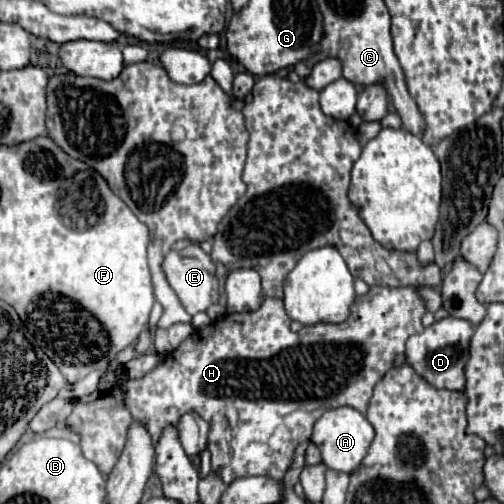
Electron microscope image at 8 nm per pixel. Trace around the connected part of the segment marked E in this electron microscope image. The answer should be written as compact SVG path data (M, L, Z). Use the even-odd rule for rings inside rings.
M189 244L185 250L177 252L171 250L165 260L163 260L163 272L167 276L169 286L173 288L173 292L177 294L177 298L181 300L183 308L193 316L197 312L207 310L213 302L217 302L219 298L219 282L215 278L215 264L211 262L209 254L205 254L199 244Z

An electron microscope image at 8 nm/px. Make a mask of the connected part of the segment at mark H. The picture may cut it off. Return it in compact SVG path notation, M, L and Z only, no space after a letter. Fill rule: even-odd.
M371 286L369 292L365 296L357 296L355 302L351 304L351 314L345 322L341 324L315 324L315 326L309 326L309 334L293 334L289 324L289 316L285 314L283 310L283 300L281 298L265 298L263 304L257 308L257 310L251 310L251 312L243 312L243 314L227 314L225 318L217 320L217 322L211 322L209 326L193 332L175 352L171 352L169 356L165 356L163 362L159 362L151 372L147 372L143 378L137 378L137 380L125 380L123 382L123 402L125 402L125 408L131 412L133 420L135 422L141 422L147 432L151 434L153 438L153 444L159 442L165 426L175 426L179 424L179 418L183 414L199 414L203 420L207 420L211 424L211 434L209 434L209 452L211 452L211 466L213 470L219 468L219 478L229 484L233 482L235 478L241 478L241 476L267 476L267 478L273 478L273 480L281 480L285 476L285 472L289 470L291 466L291 460L293 460L293 452L295 448L309 440L311 438L311 430L313 430L313 422L327 410L327 408L333 408L333 406L351 406L355 410L361 410L365 412L367 410L367 404L369 404L369 398L371 398L371 392L373 392L373 386L385 376L385 372L393 366L393 360L397 354L401 354L405 350L405 342L409 336L417 334L423 330L421 326L421 318L425 314L425 304L421 302L419 294L417 294L417 288L415 286L401 286L401 288L389 288L389 286ZM229 408L235 408L239 410L239 422L237 424L229 424L229 418L227 418L227 410Z

